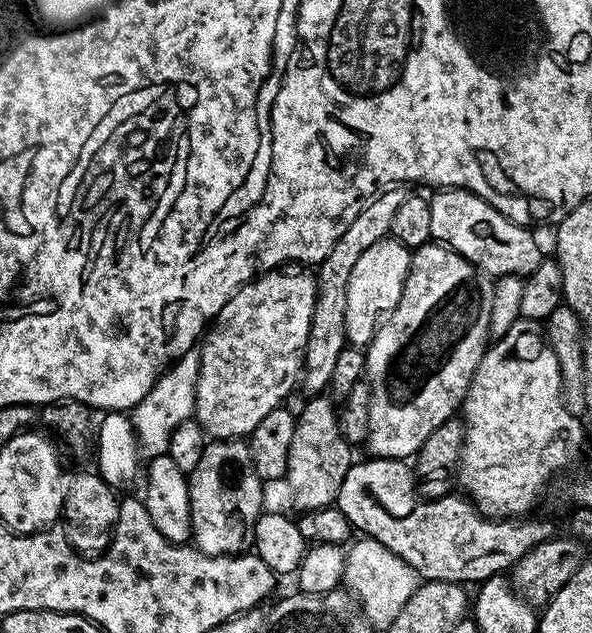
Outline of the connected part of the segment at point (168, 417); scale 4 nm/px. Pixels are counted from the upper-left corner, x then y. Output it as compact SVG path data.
M192 348L184 356L179 357L170 368L165 369L154 382L152 391L148 391L148 395L144 395L144 399L140 399L140 403L134 406L134 433L138 436L139 450L147 458L169 454L172 433L182 423L194 417L196 383L199 375L200 352L197 348Z

